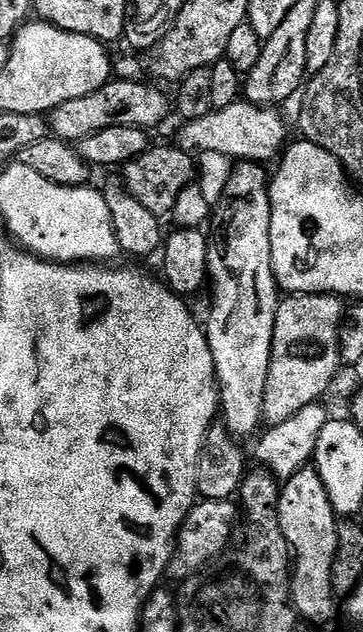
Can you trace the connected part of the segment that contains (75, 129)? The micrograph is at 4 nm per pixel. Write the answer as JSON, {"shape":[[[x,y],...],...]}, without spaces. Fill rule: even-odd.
{"shape":[[[122,78],[111,80],[100,88],[96,88],[96,92],[88,92],[88,96],[80,96],[76,100],[68,100],[64,104],[57,106],[49,115],[48,121],[53,137],[62,139],[67,144],[77,144],[82,142],[88,136],[92,136],[96,132],[104,132],[104,128],[140,128],[141,130],[153,131],[153,126],[158,126],[166,117],[172,114],[172,98],[165,94],[162,90],[157,90],[154,86],[145,86],[142,82],[129,82],[128,79]]]}

